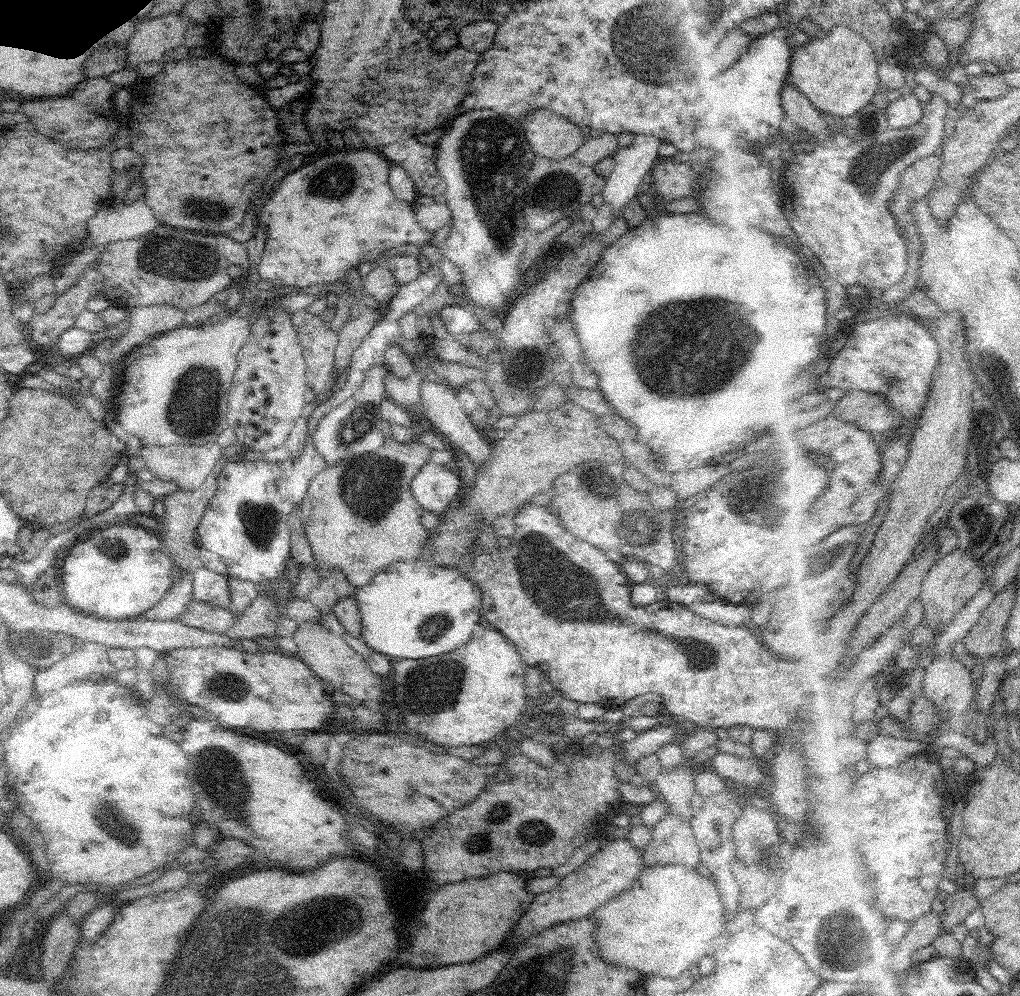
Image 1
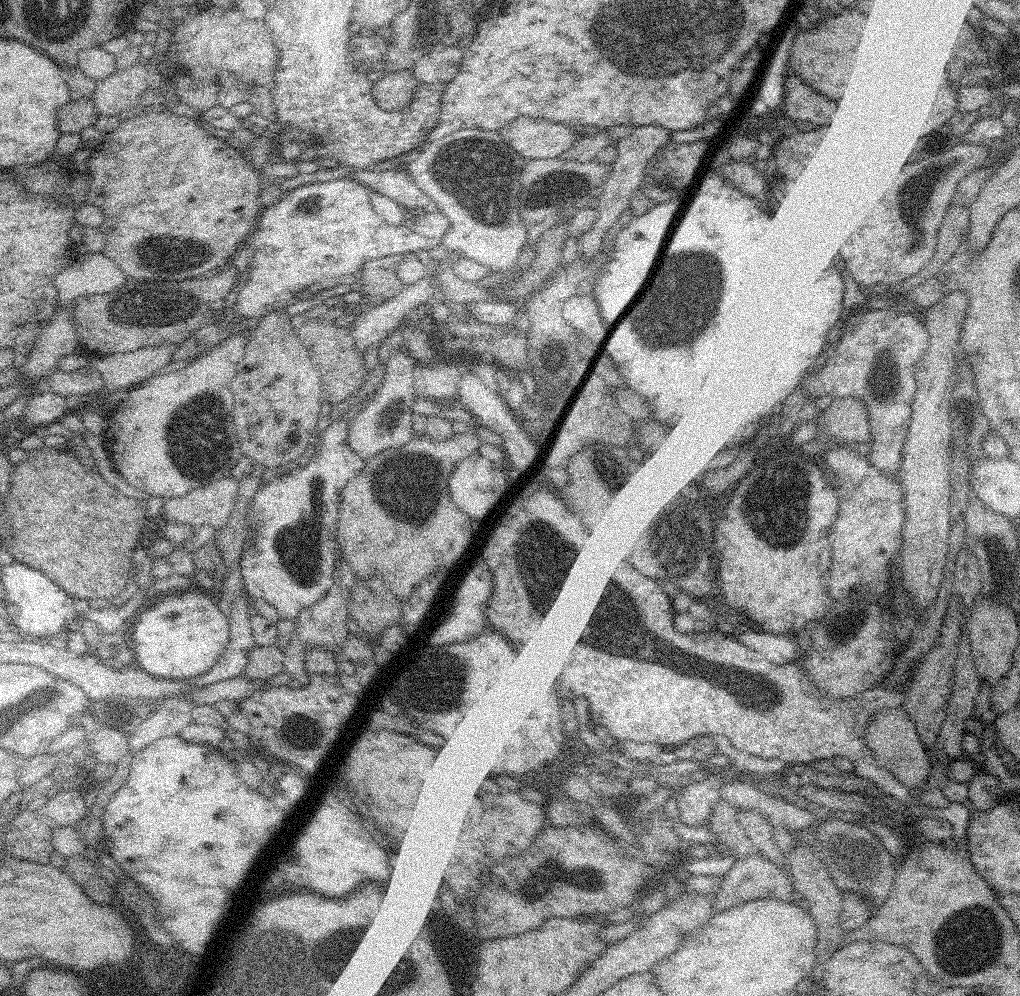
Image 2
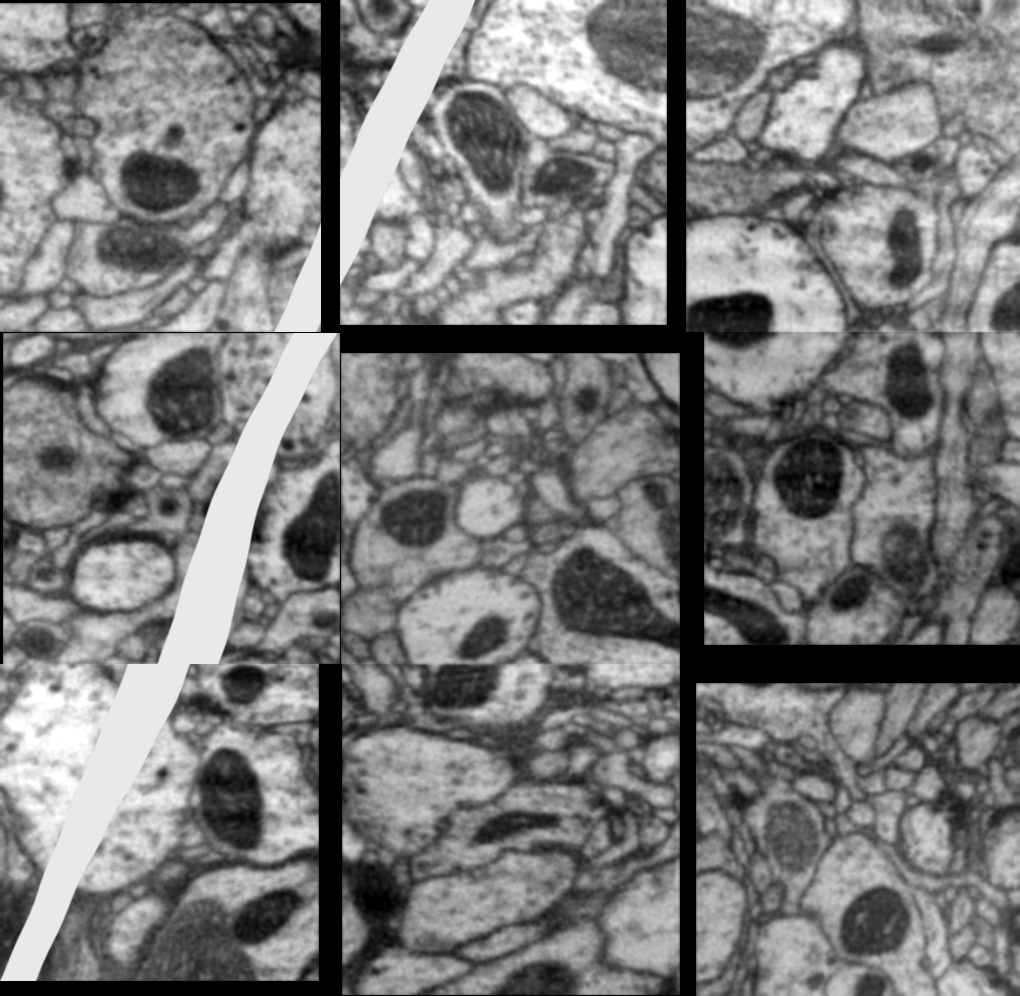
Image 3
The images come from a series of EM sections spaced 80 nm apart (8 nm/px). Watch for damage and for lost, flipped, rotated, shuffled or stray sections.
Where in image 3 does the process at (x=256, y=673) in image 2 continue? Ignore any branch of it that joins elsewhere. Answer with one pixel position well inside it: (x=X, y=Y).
(x=249, y=633)

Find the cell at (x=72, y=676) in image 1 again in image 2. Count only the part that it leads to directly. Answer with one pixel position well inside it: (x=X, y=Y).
(x=172, y=716)

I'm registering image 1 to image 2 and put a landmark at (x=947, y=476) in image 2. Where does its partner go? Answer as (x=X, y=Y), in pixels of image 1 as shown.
(x=956, y=465)

